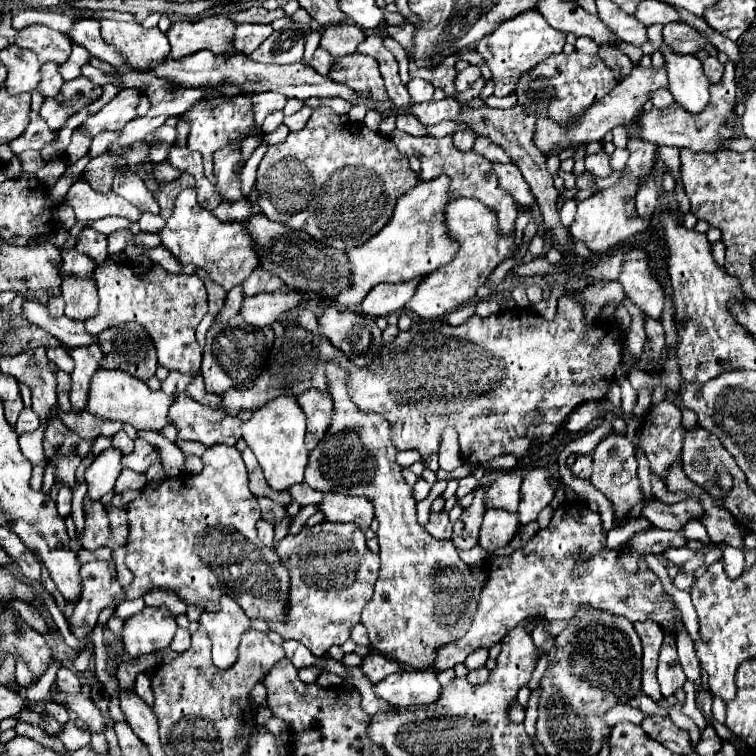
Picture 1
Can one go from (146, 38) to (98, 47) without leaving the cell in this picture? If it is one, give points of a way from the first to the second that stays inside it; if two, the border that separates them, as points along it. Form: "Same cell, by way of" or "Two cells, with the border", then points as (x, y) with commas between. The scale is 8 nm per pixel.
Two cells, with the border (100, 21), (103, 39), (113, 49), (118, 50), (122, 54), (122, 58), (126, 60), (126, 65)

